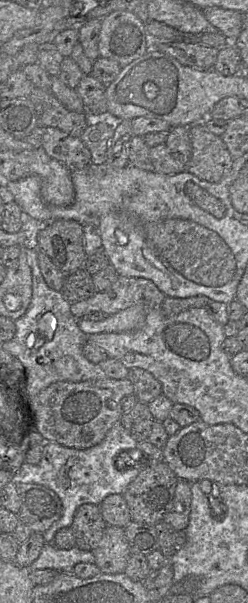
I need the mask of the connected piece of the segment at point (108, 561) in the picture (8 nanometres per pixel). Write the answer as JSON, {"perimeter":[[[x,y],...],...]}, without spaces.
{"perimeter":[[[107,526],[101,541],[92,552],[101,573],[123,573],[131,555],[124,528]]]}

